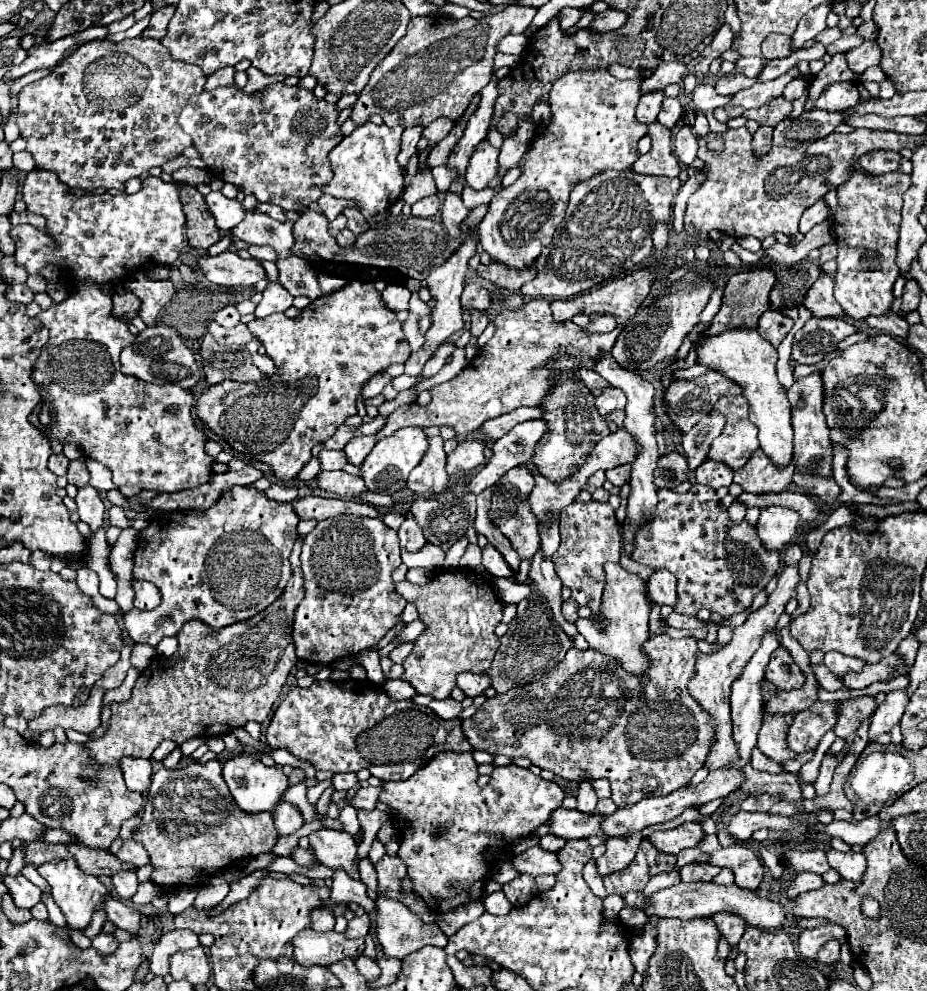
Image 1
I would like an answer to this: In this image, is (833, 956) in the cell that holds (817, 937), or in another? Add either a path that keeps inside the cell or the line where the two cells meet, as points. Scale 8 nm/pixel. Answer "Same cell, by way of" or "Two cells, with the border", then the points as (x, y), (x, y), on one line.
Two cells, with the border (817, 961), (818, 952), (822, 949), (822, 946), (826, 945), (826, 942), (829, 942), (830, 940), (838, 941)

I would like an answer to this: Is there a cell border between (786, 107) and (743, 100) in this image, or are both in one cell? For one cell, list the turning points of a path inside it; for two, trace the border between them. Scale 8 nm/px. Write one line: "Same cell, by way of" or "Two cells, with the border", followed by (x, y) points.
Two cells, with the border (743, 115), (743, 113), (746, 110), (760, 108), (760, 106), (765, 106), (766, 104), (768, 104), (768, 102), (773, 101), (774, 98), (782, 97)

